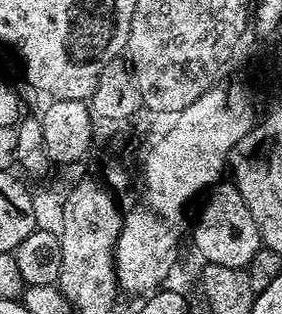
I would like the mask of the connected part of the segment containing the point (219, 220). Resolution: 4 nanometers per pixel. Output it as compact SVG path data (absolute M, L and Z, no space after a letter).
M231 182L214 185L207 198L195 220L195 229L191 232L191 240L195 243L196 250L204 256L202 259L208 264L246 268L249 262L253 262L253 254L257 254L261 241L257 222L253 222L253 213L249 206L245 206L245 198L241 198Z

